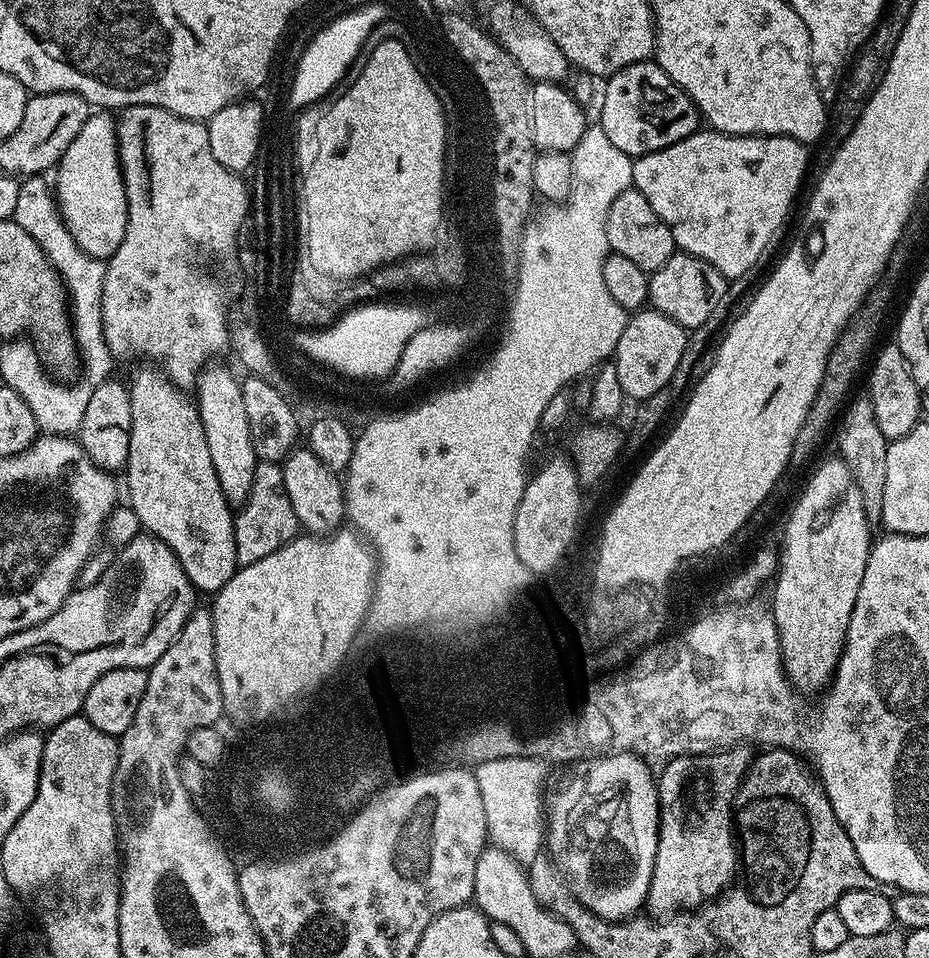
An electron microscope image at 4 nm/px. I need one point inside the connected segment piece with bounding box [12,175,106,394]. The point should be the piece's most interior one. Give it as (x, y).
(36, 211)

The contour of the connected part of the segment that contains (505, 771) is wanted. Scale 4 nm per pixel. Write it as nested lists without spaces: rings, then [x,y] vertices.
[[[539,758],[489,762],[475,765],[474,768],[478,790],[482,790],[482,806],[486,810],[487,839],[503,852],[509,852],[521,866],[538,859],[546,840],[544,779],[548,776],[548,768],[549,765]]]

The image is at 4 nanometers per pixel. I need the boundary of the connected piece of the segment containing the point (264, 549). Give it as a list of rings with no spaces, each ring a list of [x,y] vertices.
[[[276,462],[257,463],[248,502],[234,516],[234,550],[237,565],[253,564],[269,554],[274,554],[274,550],[295,540],[300,531],[301,526],[294,514],[294,506],[290,506],[290,498],[286,498],[283,467]]]

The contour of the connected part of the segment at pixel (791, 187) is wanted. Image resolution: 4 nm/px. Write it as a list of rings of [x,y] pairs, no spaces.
[[[697,130],[662,150],[654,150],[645,156],[635,157],[632,162],[632,187],[637,188],[642,198],[646,198],[646,202],[650,202],[654,214],[658,214],[662,222],[666,222],[679,251],[702,258],[710,266],[714,266],[714,270],[721,272],[725,278],[733,278],[757,267],[756,263],[759,262],[760,255],[767,250],[768,243],[775,238],[776,231],[783,226],[784,219],[792,208],[792,199],[795,198],[796,191],[804,180],[804,171],[808,168],[808,152],[809,149],[805,145],[789,136],[725,136],[723,132],[715,130]]]

